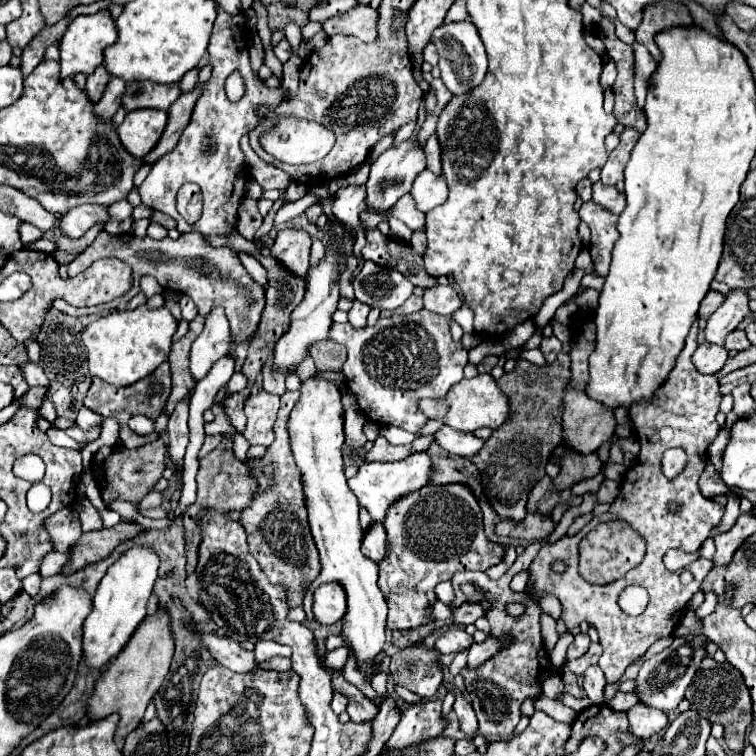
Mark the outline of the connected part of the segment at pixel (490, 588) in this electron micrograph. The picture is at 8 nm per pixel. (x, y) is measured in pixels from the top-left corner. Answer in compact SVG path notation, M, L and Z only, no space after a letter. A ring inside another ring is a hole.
M533 542L527 546L527 552L523 552L521 556L517 556L515 564L499 578L499 580L491 580L485 572L457 572L451 578L453 584L455 597L449 605L451 610L454 611L462 603L465 602L465 594L462 593L460 586L469 582L475 588L485 592L485 598L491 602L491 608L487 610L487 620L491 624L491 636L503 636L503 632L511 632L515 636L513 646L503 648L499 654L495 654L491 660L483 662L479 668L461 668L461 676L465 680L465 688L471 696L471 706L479 718L479 732L485 736L495 736L495 738L507 738L511 736L511 732L515 730L515 726L521 720L521 704L523 700L531 698L535 700L541 694L541 684L545 678L549 678L551 672L551 662L547 656L547 650L543 646L543 638L541 638L541 626L539 626L539 614L541 608L535 600L525 600L525 594L517 594L509 588L511 578L521 572L527 570L533 562L533 558L537 556L541 544ZM509 602L521 602L525 604L525 614L519 618L513 618L505 612L505 604Z

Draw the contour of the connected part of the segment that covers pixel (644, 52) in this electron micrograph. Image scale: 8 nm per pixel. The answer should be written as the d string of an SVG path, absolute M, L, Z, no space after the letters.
M635 42L633 50L635 50L635 96L637 96L637 104L643 108L649 80L653 76L653 70L657 68L657 62L643 44Z

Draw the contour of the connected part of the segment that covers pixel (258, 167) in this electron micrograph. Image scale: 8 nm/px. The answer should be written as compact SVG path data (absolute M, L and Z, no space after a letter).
M243 136L243 138L241 138L241 150L245 152L247 168L249 168L251 176L259 182L259 186L261 186L263 190L273 190L273 188L285 190L285 188L289 186L289 182L291 182L289 174L283 172L283 170L279 170L279 168L275 168L275 166L271 166L271 164L265 164L265 162L251 150L251 146L249 146L249 136Z

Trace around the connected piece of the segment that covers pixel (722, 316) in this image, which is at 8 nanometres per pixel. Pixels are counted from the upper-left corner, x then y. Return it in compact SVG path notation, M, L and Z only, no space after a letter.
M733 288L725 302L711 314L705 328L705 338L711 344L723 344L725 336L733 332L749 316L749 290Z

